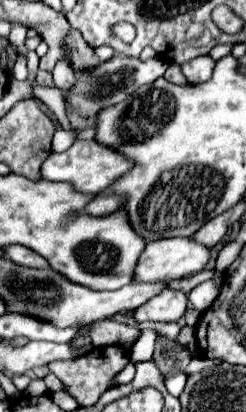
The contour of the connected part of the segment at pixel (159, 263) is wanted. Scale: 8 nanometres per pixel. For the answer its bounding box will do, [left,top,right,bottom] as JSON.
[135,238,211,282]

